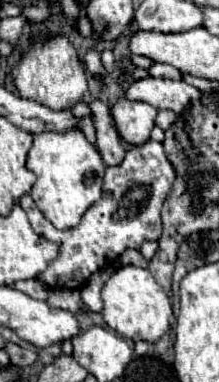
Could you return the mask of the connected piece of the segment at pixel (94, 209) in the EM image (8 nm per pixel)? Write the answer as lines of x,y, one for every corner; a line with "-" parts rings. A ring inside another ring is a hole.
147,141
129,151
119,167
107,167
101,199
87,209
81,223
73,229
57,229
35,207
29,195
21,197
21,207
27,213
35,233
59,243
59,257
47,271
39,275
51,289
81,289
87,279
107,263
115,261
125,249
139,249
143,241
161,237
161,209
175,181
175,169
165,155
163,143

